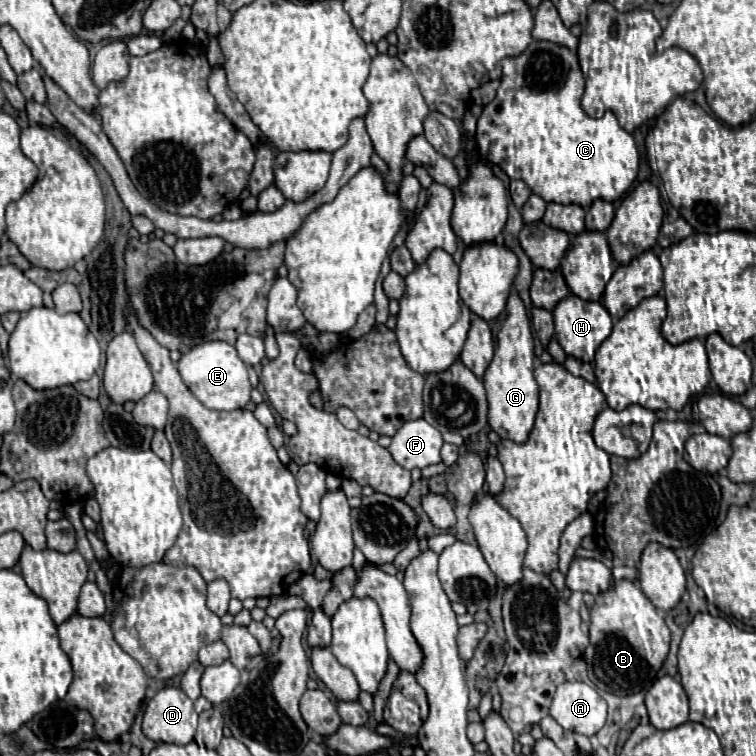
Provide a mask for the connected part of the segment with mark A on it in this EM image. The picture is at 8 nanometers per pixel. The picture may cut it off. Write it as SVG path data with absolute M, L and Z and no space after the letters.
M580 680L564 682L556 688L550 716L564 730L594 736L606 722L606 702L592 686Z

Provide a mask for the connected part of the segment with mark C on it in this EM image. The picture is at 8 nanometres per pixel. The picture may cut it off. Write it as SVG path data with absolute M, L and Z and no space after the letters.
M532 40L520 56L504 58L502 70L504 74L498 94L488 106L484 106L482 118L478 118L476 144L480 156L498 164L510 178L524 180L530 190L546 198L546 202L580 204L588 208L594 198L606 198L608 202L620 200L636 180L638 148L632 134L618 124L610 110L602 118L590 118L582 110L580 96L584 92L584 76L576 52L554 42Z

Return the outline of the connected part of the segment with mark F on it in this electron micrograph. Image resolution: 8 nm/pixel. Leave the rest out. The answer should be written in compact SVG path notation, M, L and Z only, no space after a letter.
M418 418L404 422L404 426L392 436L388 450L398 464L412 470L440 462L442 444L442 434L424 418Z

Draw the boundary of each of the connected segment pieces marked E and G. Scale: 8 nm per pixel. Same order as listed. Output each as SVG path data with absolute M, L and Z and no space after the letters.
M212 340L212 342L202 342L190 348L180 356L176 362L176 368L182 376L182 382L190 388L190 392L206 406L212 410L238 410L244 408L246 402L250 400L250 380L248 380L248 368L246 364L238 358L236 348L228 342L222 340Z
M516 292L510 294L504 312L496 318L496 326L492 326L492 332L496 340L494 358L482 376L490 404L488 424L500 438L524 444L538 412L538 384L534 380L534 340L530 320Z

